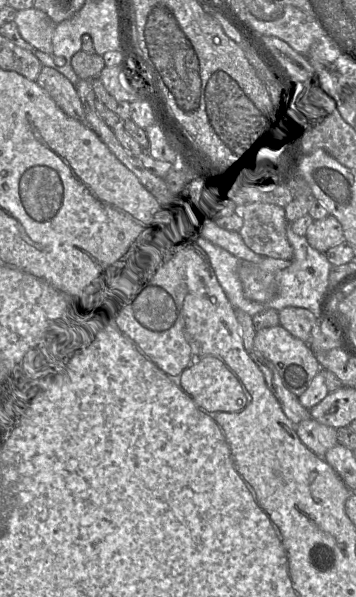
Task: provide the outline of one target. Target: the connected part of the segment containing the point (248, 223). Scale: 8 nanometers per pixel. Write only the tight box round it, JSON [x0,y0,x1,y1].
[239,204,293,259]

